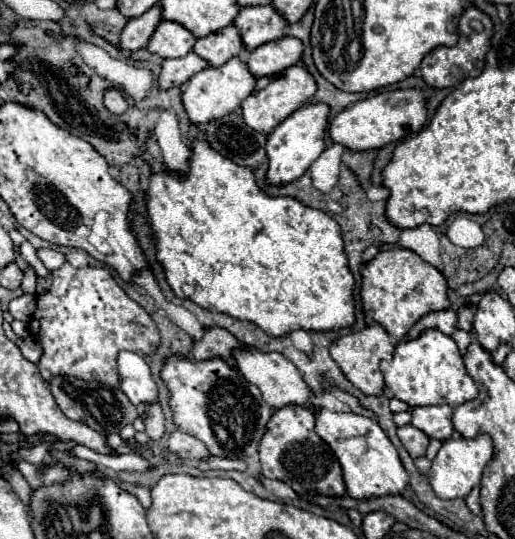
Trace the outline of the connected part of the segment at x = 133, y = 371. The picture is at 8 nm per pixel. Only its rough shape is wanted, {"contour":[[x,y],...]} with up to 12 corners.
{"contour":[[118,354],[120,390],[134,406],[156,402],[158,388],[142,356]]}

